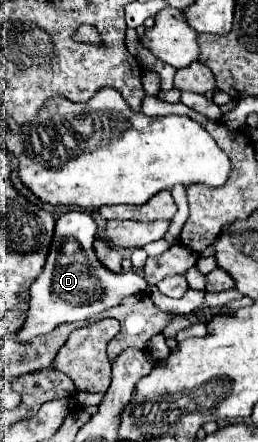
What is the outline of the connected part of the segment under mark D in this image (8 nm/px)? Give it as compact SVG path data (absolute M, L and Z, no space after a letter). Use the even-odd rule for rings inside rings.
M67 211L57 219L47 263L31 285L31 307L23 329L17 333L19 341L29 341L31 337L51 333L51 329L61 323L89 319L109 307L119 305L123 297L143 293L147 289L147 281L135 271L111 273L99 265L93 251L95 235L97 227L87 211Z

